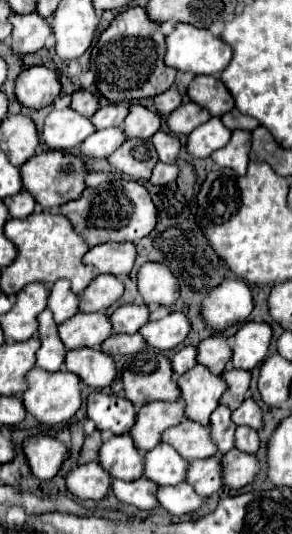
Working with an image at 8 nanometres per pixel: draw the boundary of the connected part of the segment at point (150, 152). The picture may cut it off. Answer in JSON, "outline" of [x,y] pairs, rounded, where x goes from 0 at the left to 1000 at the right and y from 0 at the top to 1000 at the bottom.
{"outline":[[[435,260],[401,283],[373,290],[373,305],[387,316],[483,339],[503,339],[517,331],[538,301],[545,294],[524,279],[524,268],[497,260]]]}

